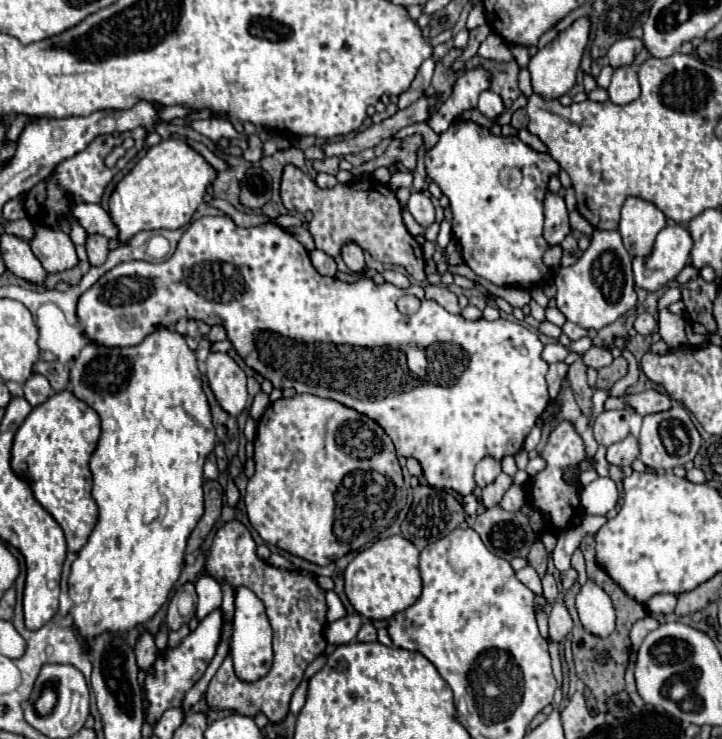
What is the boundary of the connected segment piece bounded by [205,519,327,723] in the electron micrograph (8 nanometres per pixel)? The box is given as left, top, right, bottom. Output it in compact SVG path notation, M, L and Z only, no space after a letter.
M237 519L227 521L215 533L213 545L207 555L205 573L213 575L217 581L225 579L233 589L237 589L239 585L245 585L253 593L257 593L257 597L263 601L263 605L267 609L267 617L271 621L273 637L275 637L275 641L273 641L275 659L273 659L271 671L265 677L261 677L259 681L253 681L253 683L241 681L233 671L231 657L227 657L221 663L221 667L217 669L215 677L209 683L209 689L205 693L209 707L239 711L249 717L253 717L257 713L265 713L271 723L283 721L289 711L291 695L297 689L297 685L301 683L307 665L317 655L321 655L327 647L327 641L323 635L323 629L327 623L325 621L325 591L317 585L317 581L313 579L311 573L285 571L285 569L277 569L277 567L269 565L267 561L261 561L255 553L255 541L253 541L251 533Z

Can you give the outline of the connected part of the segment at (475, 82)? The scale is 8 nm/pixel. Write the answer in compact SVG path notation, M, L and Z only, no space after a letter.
M483 69L467 71L453 85L451 97L445 99L443 105L429 117L429 127L435 133L443 133L457 115L477 107L477 97L485 89L489 89L489 73Z

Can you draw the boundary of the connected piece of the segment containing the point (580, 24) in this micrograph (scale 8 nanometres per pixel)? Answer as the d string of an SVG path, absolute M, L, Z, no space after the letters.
M589 17L577 19L569 29L565 29L557 39L553 39L549 45L537 51L535 57L529 61L529 73L531 73L531 85L537 95L541 95L545 101L559 99L561 95L569 93L569 89L575 85L579 61L583 55L583 49L589 41Z

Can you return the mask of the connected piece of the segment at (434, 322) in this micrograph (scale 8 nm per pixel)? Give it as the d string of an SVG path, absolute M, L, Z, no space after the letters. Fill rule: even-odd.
M223 215L223 217L201 217L197 221L193 221L187 231L183 233L177 251L165 259L165 261L127 261L121 263L117 267L113 267L109 273L105 273L91 289L87 289L79 301L77 301L77 319L79 325L83 329L83 335L103 347L129 347L129 345L137 345L141 343L157 325L165 325L165 327L173 327L181 317L189 317L189 319L199 319L205 321L207 325L223 325L227 331L229 341L233 343L233 347L237 349L237 353L243 357L243 361L255 369L257 373L261 373L265 379L269 379L273 383L273 387L277 389L289 389L293 387L297 393L311 393L317 397L325 397L325 399L335 399L367 417L371 417L373 421L377 421L387 435L393 439L397 455L403 457L415 457L421 467L423 467L423 475L427 479L427 483L431 487L439 487L439 489L453 489L461 495L467 495L475 489L475 481L473 481L473 471L475 465L483 459L483 457L493 457L497 461L501 461L507 455L517 455L523 449L525 437L529 435L529 431L533 429L535 421L541 417L541 413L545 411L547 403L549 403L549 395L547 395L547 361L543 361L541 351L543 351L543 343L539 341L539 337L527 329L521 323L511 323L507 319L497 319L497 321L487 321L487 319L477 319L477 321L469 321L463 315L451 315L449 311L445 311L437 301L429 301L423 297L423 287L421 285L411 285L409 289L399 289L391 283L381 283L375 285L371 279L359 279L357 283L343 283L339 279L333 277L323 277L315 271L315 267L309 261L309 253L305 251L305 247L291 235L287 233L283 227L275 225L275 223L263 223L259 227L251 227L251 229L241 229L233 223L231 217ZM403 293L411 293L415 297L419 297L421 309L415 315L403 315L397 309L397 299Z

